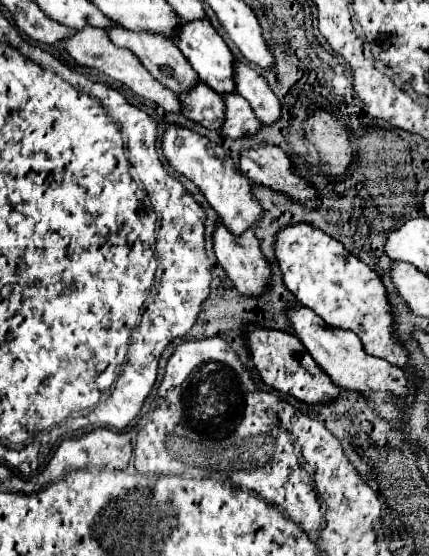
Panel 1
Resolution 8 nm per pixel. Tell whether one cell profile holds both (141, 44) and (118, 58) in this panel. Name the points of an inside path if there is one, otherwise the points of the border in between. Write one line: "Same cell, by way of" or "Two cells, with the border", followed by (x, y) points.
Two cells, with the border (108, 31), (108, 37), (114, 45), (129, 49), (140, 59), (154, 79), (157, 79), (164, 87), (171, 89), (177, 94)

